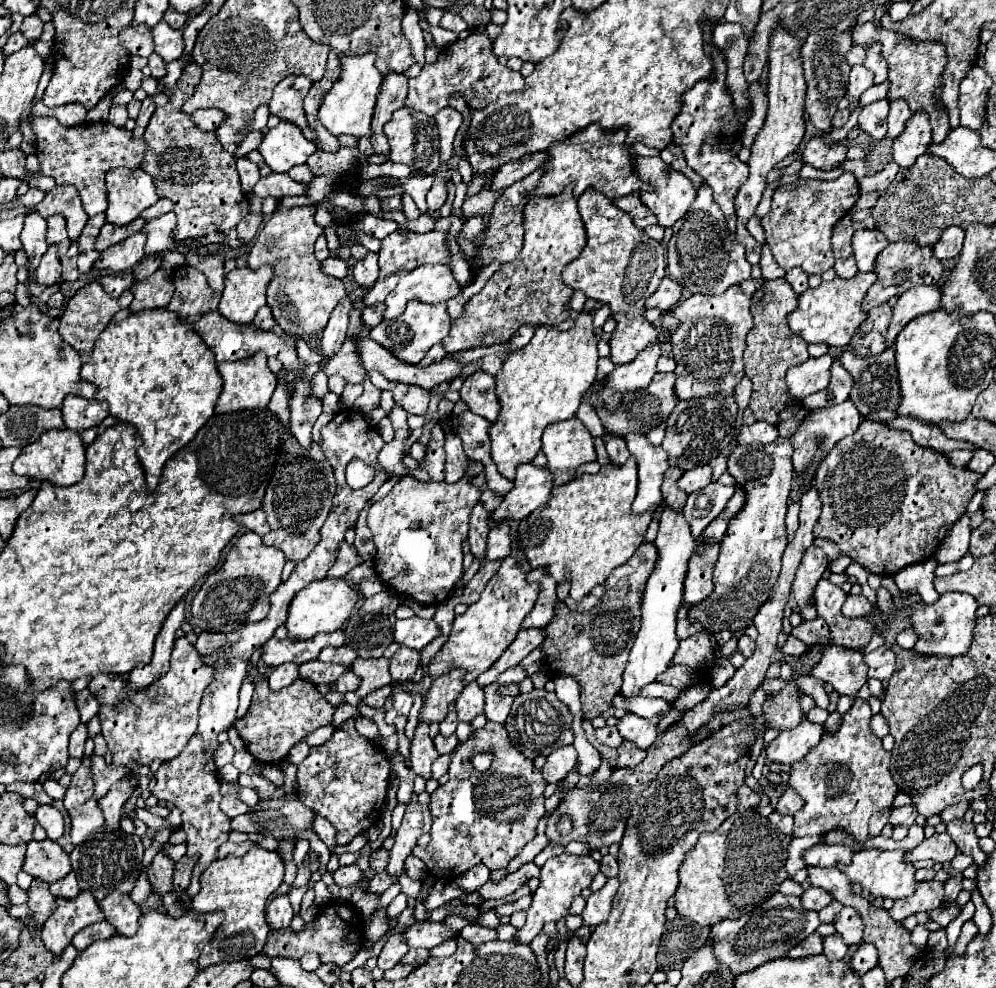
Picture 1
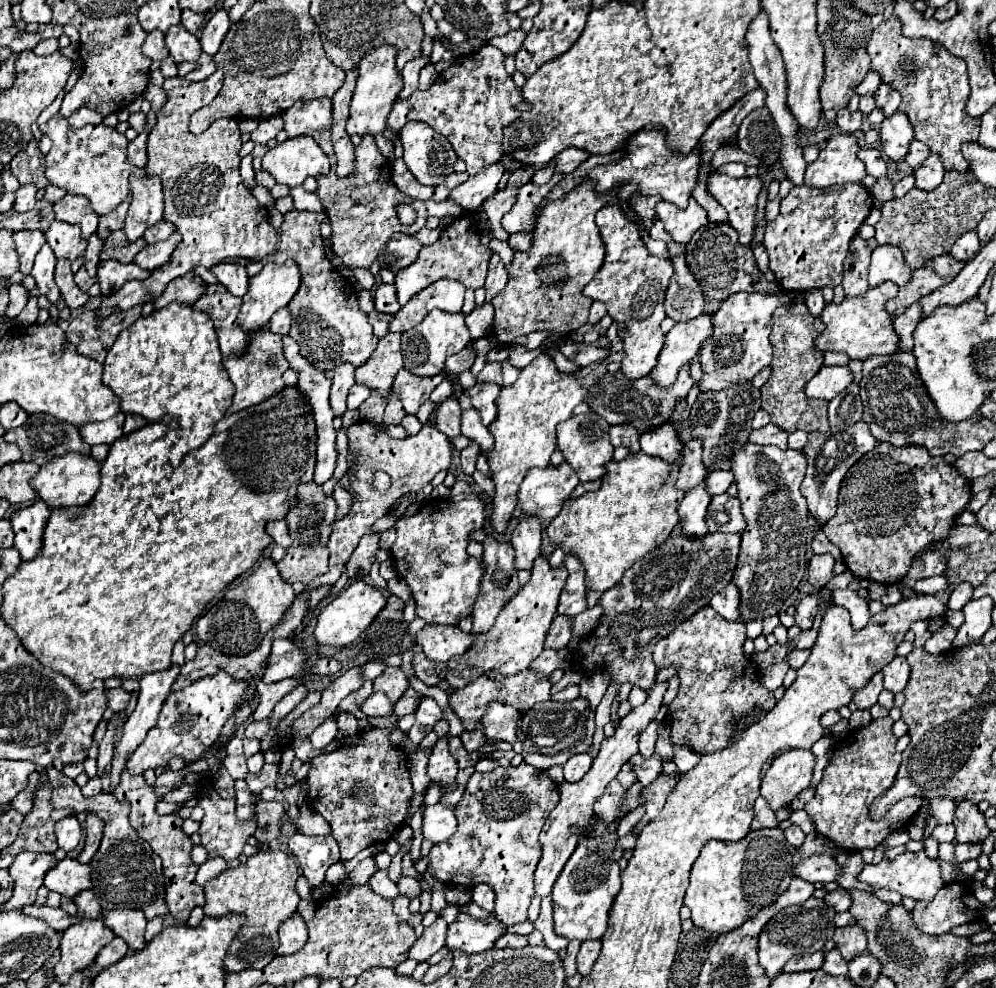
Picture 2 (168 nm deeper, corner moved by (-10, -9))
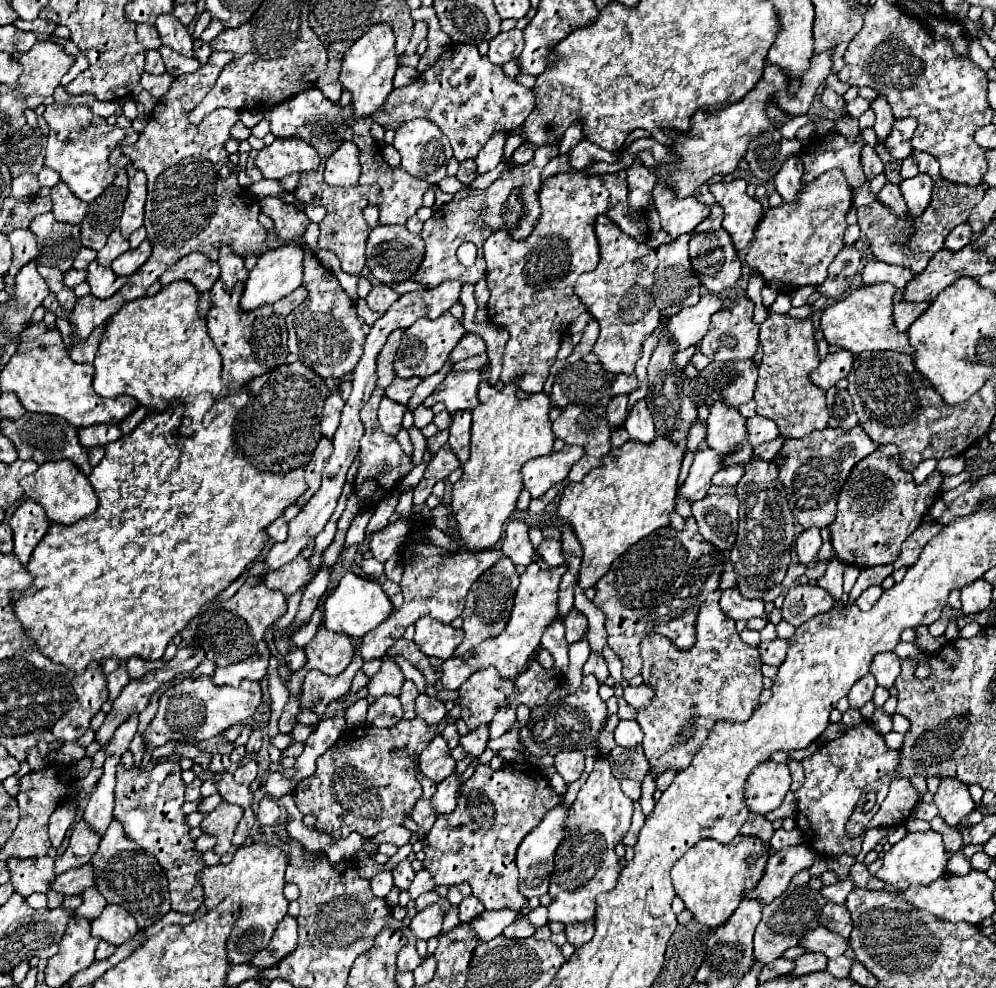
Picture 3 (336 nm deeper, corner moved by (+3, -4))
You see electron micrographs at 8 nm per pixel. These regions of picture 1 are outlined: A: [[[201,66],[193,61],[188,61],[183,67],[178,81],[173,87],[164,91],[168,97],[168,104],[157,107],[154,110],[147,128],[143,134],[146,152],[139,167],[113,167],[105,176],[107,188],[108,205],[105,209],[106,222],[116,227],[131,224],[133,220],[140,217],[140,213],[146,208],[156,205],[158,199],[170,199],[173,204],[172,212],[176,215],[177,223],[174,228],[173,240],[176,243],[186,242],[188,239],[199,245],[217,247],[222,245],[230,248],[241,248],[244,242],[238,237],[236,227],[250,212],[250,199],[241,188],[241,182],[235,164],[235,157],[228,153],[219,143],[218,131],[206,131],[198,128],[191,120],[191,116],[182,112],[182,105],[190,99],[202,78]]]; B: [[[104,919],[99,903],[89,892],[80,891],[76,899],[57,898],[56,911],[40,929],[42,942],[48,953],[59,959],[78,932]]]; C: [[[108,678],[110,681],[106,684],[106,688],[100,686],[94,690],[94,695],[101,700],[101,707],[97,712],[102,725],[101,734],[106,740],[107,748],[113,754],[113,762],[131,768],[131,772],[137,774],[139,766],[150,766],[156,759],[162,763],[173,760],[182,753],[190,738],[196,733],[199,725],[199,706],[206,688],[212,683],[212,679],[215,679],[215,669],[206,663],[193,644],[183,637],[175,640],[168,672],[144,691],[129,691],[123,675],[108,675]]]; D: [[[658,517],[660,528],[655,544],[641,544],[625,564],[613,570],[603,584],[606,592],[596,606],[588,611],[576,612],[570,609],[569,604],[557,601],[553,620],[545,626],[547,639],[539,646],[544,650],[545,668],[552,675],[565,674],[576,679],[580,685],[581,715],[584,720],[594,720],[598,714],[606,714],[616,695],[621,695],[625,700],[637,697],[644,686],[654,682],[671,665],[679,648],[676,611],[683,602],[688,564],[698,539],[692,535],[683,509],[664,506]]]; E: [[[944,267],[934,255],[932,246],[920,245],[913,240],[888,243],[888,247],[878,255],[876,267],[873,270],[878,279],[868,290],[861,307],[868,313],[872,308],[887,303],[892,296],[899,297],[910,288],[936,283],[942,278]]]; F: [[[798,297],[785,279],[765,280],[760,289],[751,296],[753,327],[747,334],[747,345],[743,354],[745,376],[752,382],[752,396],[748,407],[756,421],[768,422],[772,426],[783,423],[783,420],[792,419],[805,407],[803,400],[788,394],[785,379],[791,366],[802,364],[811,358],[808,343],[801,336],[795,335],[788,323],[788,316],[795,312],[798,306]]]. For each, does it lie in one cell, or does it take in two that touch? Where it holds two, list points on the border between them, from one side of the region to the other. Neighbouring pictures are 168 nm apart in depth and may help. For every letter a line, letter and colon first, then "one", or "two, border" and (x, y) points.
A: two, border (139, 167), (152, 178), (155, 193), (159, 198)
B: one
C: one
D: two, border (655, 544), (657, 560), (642, 592), (640, 627), (622, 672), (619, 694)
E: one
F: one

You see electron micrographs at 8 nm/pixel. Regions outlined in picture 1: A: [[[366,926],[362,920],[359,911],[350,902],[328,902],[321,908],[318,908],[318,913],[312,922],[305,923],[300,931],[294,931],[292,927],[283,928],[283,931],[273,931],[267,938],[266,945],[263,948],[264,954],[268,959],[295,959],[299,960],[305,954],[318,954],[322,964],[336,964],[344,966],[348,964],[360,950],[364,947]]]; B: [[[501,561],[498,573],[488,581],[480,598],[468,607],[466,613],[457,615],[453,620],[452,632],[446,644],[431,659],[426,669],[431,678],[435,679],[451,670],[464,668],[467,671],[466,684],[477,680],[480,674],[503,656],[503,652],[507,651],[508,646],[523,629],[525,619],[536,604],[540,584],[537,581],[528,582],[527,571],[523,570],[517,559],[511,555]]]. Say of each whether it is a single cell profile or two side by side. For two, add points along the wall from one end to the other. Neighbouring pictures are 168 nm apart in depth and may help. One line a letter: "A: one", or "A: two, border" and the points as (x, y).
A: one
B: one

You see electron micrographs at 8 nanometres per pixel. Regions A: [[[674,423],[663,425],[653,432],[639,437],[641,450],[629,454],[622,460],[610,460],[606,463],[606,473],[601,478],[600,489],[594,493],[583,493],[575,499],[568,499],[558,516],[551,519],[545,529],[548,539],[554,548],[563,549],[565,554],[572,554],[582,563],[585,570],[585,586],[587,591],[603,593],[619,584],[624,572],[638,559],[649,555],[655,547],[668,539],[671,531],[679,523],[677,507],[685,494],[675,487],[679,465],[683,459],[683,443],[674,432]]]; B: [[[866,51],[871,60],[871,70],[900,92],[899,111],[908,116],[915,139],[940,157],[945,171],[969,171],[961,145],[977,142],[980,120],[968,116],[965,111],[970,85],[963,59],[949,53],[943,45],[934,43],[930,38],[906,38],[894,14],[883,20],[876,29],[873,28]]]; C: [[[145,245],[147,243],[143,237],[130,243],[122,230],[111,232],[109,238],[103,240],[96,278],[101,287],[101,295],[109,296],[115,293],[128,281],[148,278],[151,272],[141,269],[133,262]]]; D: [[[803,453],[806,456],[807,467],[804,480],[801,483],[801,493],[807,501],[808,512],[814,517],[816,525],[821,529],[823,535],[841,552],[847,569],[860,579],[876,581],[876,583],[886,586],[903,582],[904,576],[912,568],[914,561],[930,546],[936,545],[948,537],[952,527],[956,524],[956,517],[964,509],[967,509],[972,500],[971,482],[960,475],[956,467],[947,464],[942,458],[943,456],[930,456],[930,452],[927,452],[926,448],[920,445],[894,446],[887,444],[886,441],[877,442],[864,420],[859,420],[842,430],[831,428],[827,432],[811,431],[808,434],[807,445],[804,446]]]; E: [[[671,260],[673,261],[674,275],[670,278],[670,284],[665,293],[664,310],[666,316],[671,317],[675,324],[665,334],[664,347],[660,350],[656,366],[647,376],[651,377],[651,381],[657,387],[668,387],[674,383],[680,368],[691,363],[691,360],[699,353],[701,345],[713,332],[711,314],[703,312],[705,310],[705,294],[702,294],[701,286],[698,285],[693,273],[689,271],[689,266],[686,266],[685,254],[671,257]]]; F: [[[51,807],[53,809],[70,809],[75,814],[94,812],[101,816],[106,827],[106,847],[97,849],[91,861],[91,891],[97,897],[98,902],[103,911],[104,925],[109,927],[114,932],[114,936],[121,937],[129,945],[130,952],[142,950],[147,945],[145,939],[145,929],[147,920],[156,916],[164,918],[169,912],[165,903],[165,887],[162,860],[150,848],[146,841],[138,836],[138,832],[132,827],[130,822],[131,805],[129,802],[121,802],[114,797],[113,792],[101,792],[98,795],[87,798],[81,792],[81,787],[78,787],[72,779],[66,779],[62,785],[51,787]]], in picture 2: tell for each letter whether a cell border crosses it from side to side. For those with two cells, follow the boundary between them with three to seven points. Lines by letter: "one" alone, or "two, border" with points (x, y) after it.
A: two, border (641, 451), (675, 463), (678, 466)
B: one
C: two, border (99, 260), (113, 259), (120, 262), (132, 262)
D: two, border (877, 442), (873, 449), (865, 453), (844, 475), (837, 493), (834, 515), (821, 530)
E: two, border (703, 314), (684, 321), (675, 322)
F: two, border (103, 914), (117, 908), (139, 908), (147, 919)

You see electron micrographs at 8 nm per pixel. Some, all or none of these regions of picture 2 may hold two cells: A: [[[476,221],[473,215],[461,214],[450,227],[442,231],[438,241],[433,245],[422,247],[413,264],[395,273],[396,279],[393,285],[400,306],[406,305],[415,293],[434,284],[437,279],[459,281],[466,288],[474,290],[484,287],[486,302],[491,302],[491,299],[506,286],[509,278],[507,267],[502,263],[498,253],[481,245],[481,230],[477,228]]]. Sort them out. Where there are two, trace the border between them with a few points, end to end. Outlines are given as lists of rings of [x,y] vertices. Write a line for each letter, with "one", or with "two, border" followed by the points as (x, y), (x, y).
A: two, border (491, 251), (487, 269), (483, 286)

